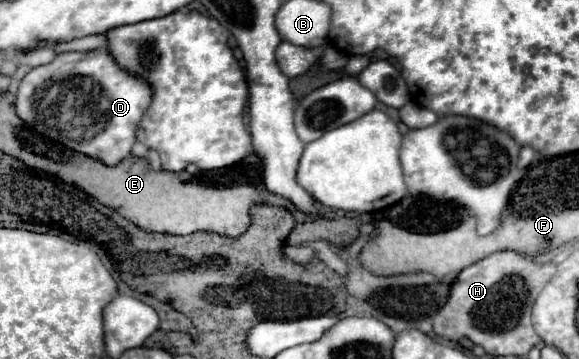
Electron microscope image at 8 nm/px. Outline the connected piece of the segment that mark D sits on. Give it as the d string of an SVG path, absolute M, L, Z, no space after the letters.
M104 49L84 53L62 53L52 63L32 69L20 83L16 95L16 111L22 121L34 127L38 133L62 143L78 153L102 159L106 165L120 163L130 155L136 141L134 129L150 105L150 87L136 75L124 73Z

